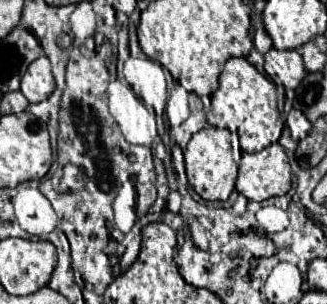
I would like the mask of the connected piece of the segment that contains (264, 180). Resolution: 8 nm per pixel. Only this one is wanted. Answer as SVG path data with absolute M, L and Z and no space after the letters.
M271 143L263 151L257 153L243 153L239 163L239 177L237 177L237 191L243 193L249 201L265 201L275 195L285 195L291 189L291 167L289 159L279 143Z

